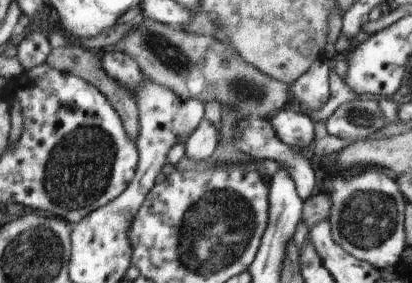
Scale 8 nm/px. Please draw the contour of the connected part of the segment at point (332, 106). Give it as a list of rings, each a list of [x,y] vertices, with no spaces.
[[[333,56],[326,61],[328,66],[329,97],[318,110],[310,110],[308,116],[313,123],[325,121],[338,106],[357,97],[357,94],[348,88],[343,80],[335,73],[334,68],[337,60],[338,56]]]

